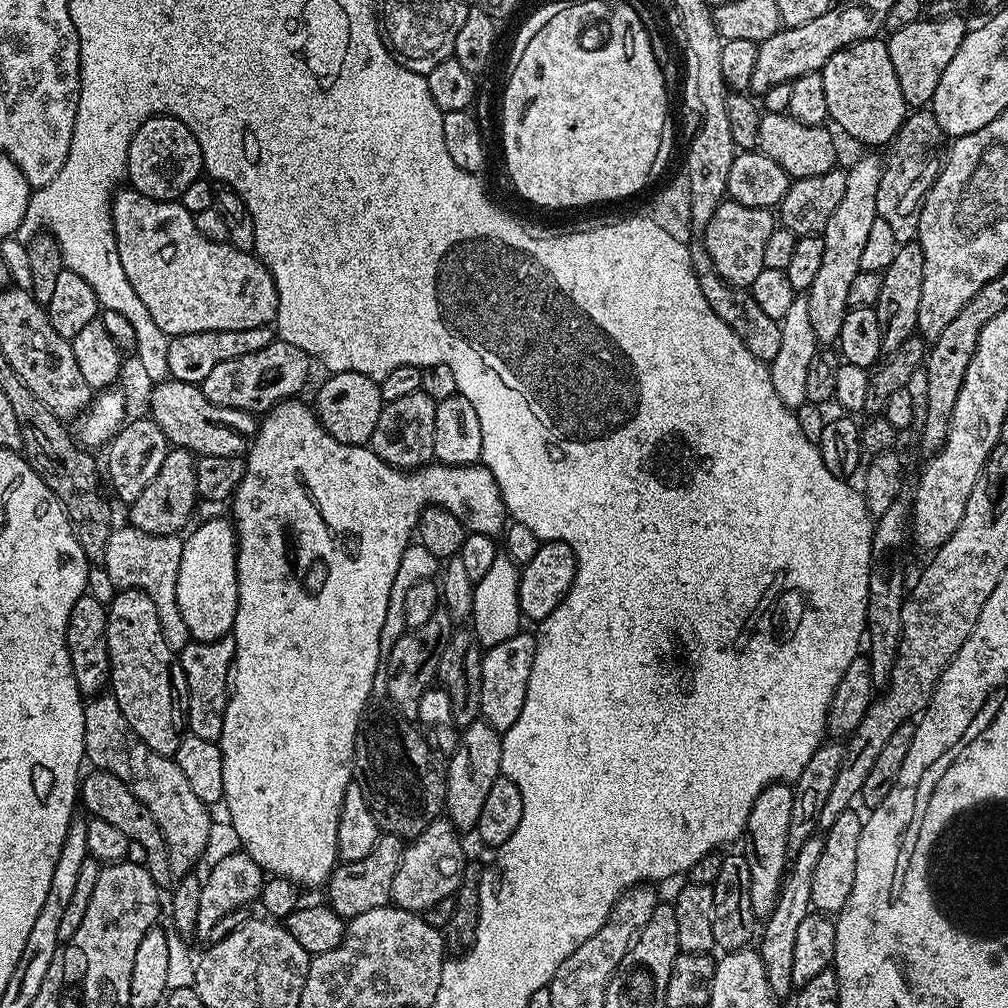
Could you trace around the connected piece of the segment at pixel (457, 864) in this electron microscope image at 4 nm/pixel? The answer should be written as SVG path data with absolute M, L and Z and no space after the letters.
M438 818L422 830L416 839L403 849L400 865L394 874L391 903L406 911L423 913L425 908L434 906L434 902L442 902L442 898L452 896L464 879L466 861L464 848L460 845L458 834L452 827L451 820Z

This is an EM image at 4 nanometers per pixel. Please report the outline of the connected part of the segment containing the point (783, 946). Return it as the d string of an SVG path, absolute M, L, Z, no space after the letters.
M813 834L806 838L806 842L802 842L800 851L795 853L790 860L790 870L792 866L792 873L783 877L782 883L779 887L779 895L776 897L775 903L772 906L772 911L767 913L765 922L762 924L762 932L764 928L764 937L760 940L759 954L762 957L762 966L765 972L766 982L774 982L774 990L778 990L778 998L782 998L782 990L786 988L786 978L792 978L792 976L786 976L786 974L792 974L792 972L786 972L788 969L788 962L794 962L794 958L788 958L790 956L790 948L794 948L794 938L798 934L798 926L802 922L802 918L806 918L806 914L812 908L812 879L814 878L814 866L818 866L818 854L822 854L822 846L824 845L824 837L820 834Z

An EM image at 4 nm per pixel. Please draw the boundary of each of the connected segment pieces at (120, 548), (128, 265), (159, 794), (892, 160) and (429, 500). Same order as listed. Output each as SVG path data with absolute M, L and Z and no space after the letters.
M131 526L117 527L106 542L102 561L102 567L110 574L117 589L137 588L148 595L150 602L154 602L154 610L158 610L158 622L162 626L162 634L166 638L166 646L170 646L174 654L180 653L190 642L186 622L182 622L176 597L178 566L183 549L184 540L179 535L159 536L146 534Z
M129 191L128 200L117 199L114 204L114 227L116 230L116 249L118 258L122 262L122 268L126 278L130 278L130 284L134 286L134 292L138 298L142 298L142 306L150 310L150 318L154 318L154 326L162 330L168 337L181 336L191 332L221 332L222 330L250 330L271 325L276 318L276 307L279 305L279 294L276 292L276 282L271 267L259 255L243 248L233 248L231 243L219 244L207 238L196 228L196 217L187 212L174 200L151 200L148 196L142 196L139 192Z
M101 694L85 703L84 755L87 763L93 764L93 769L108 772L128 785L134 798L150 810L168 843L173 873L183 874L195 869L196 859L203 854L208 844L208 831L212 828L208 821L209 805L203 804L194 794L173 757L150 750L136 737L111 694Z
M912 110L904 117L904 124L896 131L896 138L891 141L887 149L889 150L888 157L883 157L876 198L876 214L879 219L885 220L890 225L890 230L894 230L897 245L911 244L917 239L920 207L936 181L937 174L940 173L942 167L940 143L945 143L945 140L944 131L938 126L938 118L934 118L931 110Z
M284 398L279 402L272 404L270 408L263 413L264 421L260 424L260 429L256 432L256 437L250 440L250 447L247 449L246 457L248 456L248 472L252 476L248 476L236 488L236 497L232 500L232 516L236 519L234 524L234 537L236 544L236 577L238 578L238 610L236 611L236 621L231 628L230 635L236 642L236 654L234 657L234 671L230 676L230 695L228 705L226 706L226 714L222 722L222 734L218 741L221 756L222 756L222 790L224 791L222 804L228 807L228 820L232 823L232 828L236 831L236 836L240 839L239 847L247 852L250 858L254 858L254 862L258 862L265 873L286 875L295 878L301 884L320 884L323 885L331 876L333 868L338 864L338 853L336 850L336 830L340 821L340 806L344 801L344 794L348 789L349 784L354 780L354 769L352 766L352 755L354 754L354 746L356 745L356 731L360 725L360 717L364 715L369 707L368 699L372 696L372 687L376 684L376 671L381 671L382 668L382 653L380 650L380 639L382 638L382 626L386 622L386 610L388 609L388 598L392 593L394 578L398 574L398 566L402 562L402 554L408 549L410 541L413 539L414 533L417 531L420 523L420 516L424 513L424 509L429 506L437 508L445 508L450 514L454 514L454 518L458 518L458 522L462 522L468 532L480 532L484 536L493 538L499 537L505 531L506 527L506 509L504 507L504 499L500 495L500 487L496 484L496 478L490 469L483 463L475 462L473 464L444 464L441 462L425 463L423 466L413 467L411 470L401 470L399 467L393 466L385 462L382 458L378 458L378 454L374 454L371 447L362 444L343 444L338 442L338 438L330 435L327 428L320 422L320 417L316 415L311 407L308 408L300 400L292 400L293 398Z

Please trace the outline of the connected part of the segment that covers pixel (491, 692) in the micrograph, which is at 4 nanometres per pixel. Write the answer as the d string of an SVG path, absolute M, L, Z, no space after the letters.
M521 630L516 633L515 636L506 638L506 642L498 642L494 645L493 648L487 649L483 653L481 662L480 662L480 716L482 717L485 724L488 724L495 732L503 734L506 729L510 726L514 726L514 722L518 718L518 714L522 714L522 706L526 702L526 686L530 682L530 674L532 673L532 663L534 662L534 654L536 653L536 636L530 634L527 636L527 631Z

